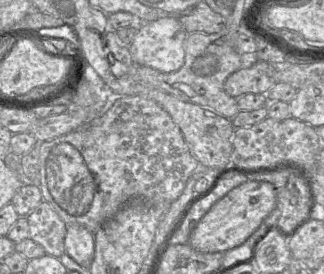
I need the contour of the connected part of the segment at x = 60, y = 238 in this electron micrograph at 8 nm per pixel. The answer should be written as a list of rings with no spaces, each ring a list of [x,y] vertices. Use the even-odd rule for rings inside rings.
[[[44,200],[27,216],[29,238],[40,244],[47,255],[59,258],[65,253],[64,241],[68,225]]]

